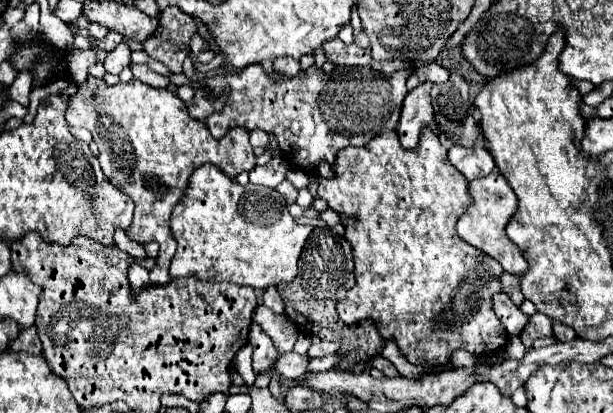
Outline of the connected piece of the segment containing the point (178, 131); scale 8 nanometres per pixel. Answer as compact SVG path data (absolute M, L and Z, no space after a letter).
M88 77L78 87L78 93L70 97L66 121L72 127L86 127L94 135L94 143L100 149L98 159L104 175L112 183L120 185L120 189L136 203L134 221L126 229L126 235L132 241L144 241L144 243L156 241L160 245L158 257L164 257L164 259L172 259L176 251L176 239L168 229L168 221L170 221L172 209L180 203L180 189L188 189L188 177L204 163L218 165L230 177L236 177L242 171L252 171L256 167L256 155L250 145L248 129L230 129L224 137L216 139L212 137L212 133L208 133L206 123L188 115L186 103L176 93L168 89L154 89L150 85L144 85L138 79L132 79L128 83L106 85L104 79Z

